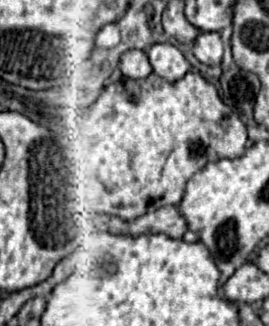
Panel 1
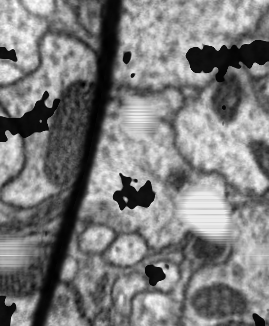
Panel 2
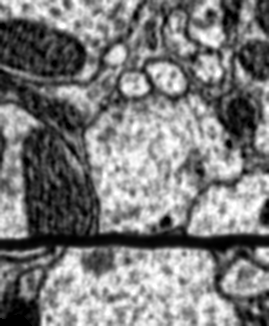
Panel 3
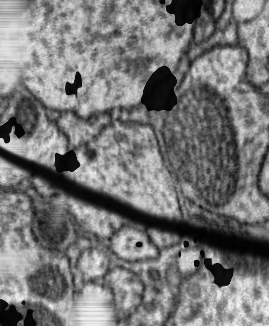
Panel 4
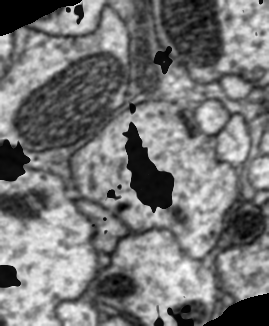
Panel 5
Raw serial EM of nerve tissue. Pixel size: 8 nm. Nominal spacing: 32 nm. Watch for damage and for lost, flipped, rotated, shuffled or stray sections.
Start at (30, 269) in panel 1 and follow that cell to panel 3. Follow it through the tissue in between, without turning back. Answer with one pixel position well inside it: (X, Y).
(37, 217)

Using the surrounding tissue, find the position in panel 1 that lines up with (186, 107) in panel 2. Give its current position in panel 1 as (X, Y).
(191, 220)

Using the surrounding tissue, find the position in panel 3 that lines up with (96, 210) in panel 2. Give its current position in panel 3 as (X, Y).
(127, 113)

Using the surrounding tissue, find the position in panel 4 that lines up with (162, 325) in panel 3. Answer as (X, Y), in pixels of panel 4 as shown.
(62, 19)

